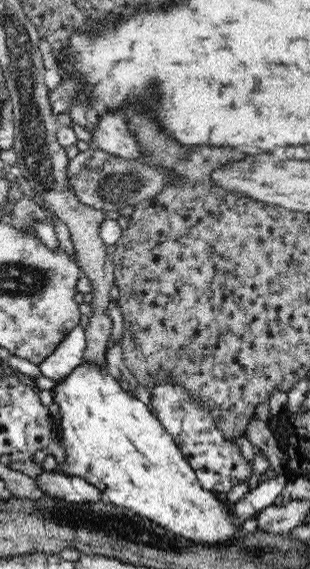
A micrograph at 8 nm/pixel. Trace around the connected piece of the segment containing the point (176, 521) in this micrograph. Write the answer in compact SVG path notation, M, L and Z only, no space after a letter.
M82 362L71 371L71 375L57 382L51 391L53 402L59 406L62 446L66 451L64 467L57 467L53 472L85 478L104 494L106 501L134 511L195 544L220 546L241 537L238 535L241 521L230 514L231 506L225 497L205 491L173 436L143 401L123 391L106 368Z

